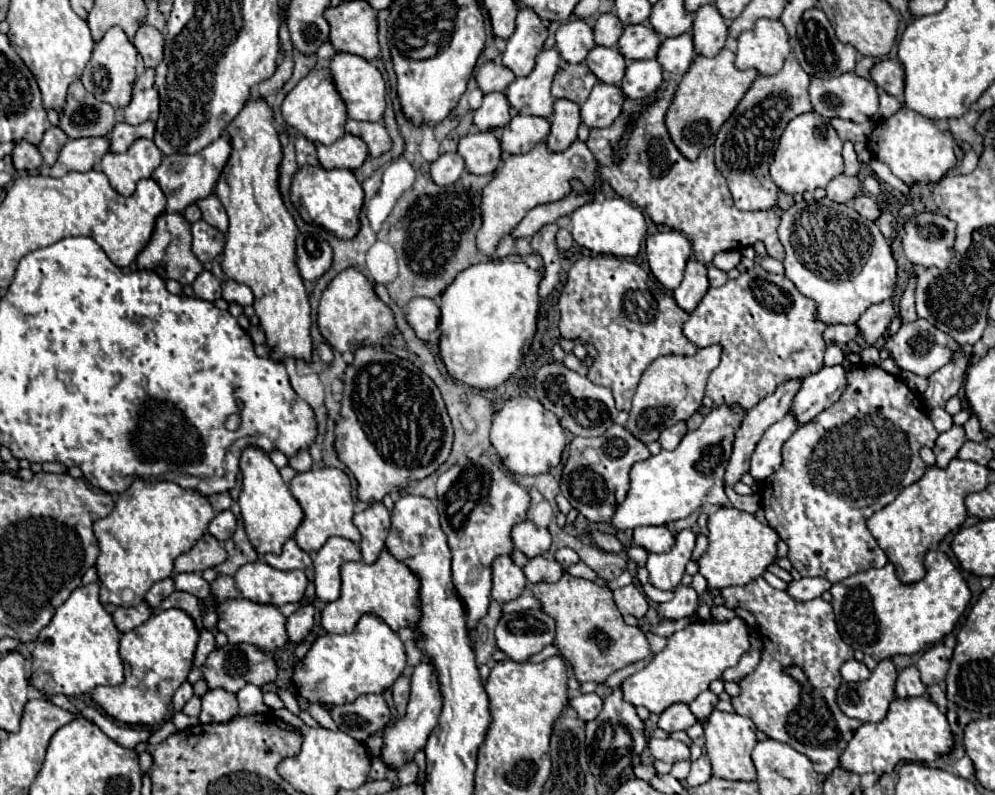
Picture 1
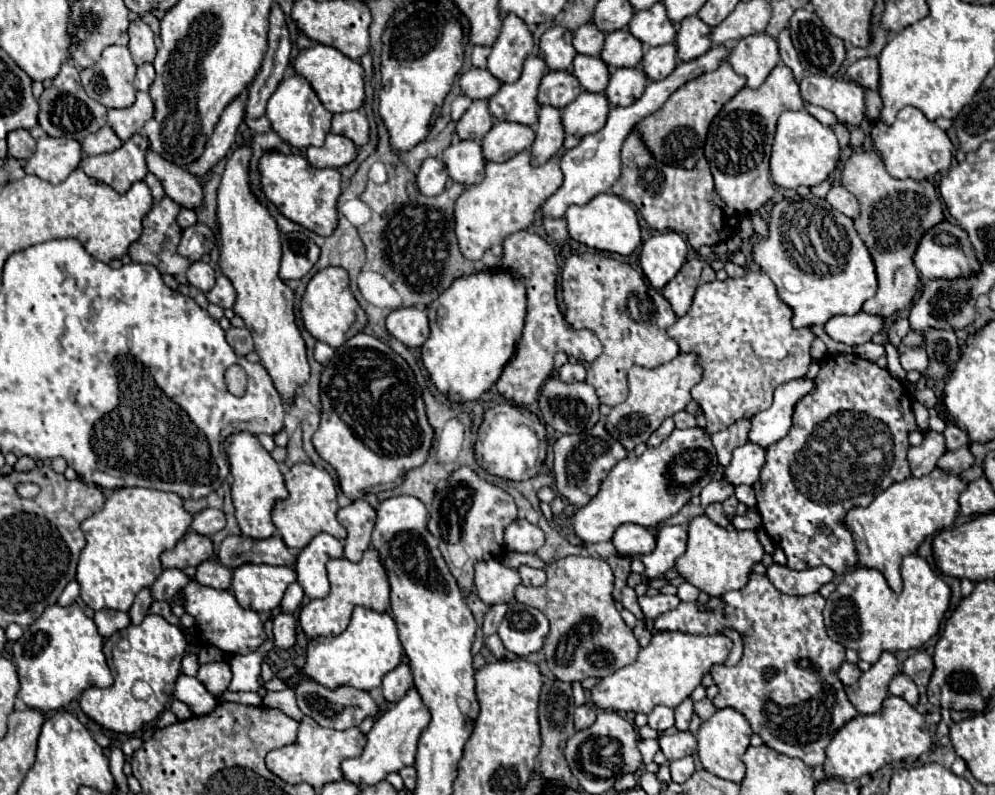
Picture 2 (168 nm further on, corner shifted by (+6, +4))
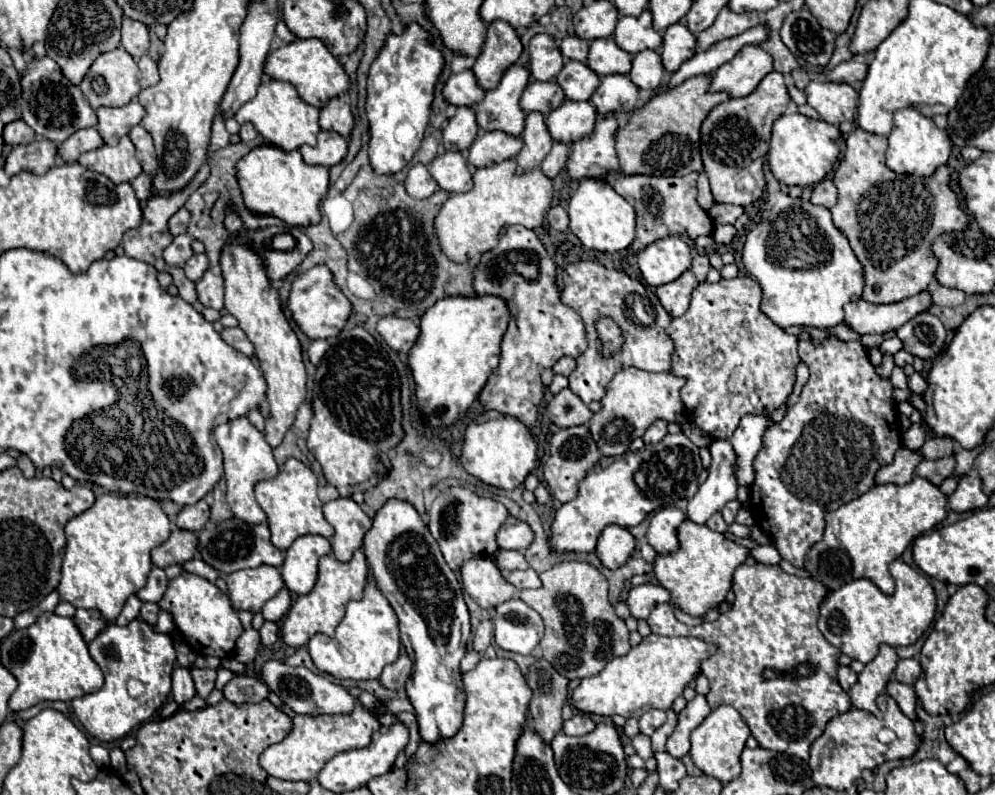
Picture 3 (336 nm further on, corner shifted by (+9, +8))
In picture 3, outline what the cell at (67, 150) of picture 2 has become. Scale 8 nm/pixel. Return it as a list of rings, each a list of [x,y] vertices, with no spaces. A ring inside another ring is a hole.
[[[49,139],[33,141],[29,145],[17,145],[13,147],[11,155],[7,157],[5,171],[7,175],[15,175],[21,169],[31,171],[37,175],[45,175],[51,167],[57,163],[57,145]]]

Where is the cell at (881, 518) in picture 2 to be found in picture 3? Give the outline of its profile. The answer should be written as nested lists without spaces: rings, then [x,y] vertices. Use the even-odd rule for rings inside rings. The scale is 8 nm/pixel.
[[[915,477],[905,485],[877,485],[859,499],[827,513],[825,537],[811,547],[805,569],[811,571],[811,579],[819,579],[829,591],[839,589],[847,581],[867,577],[885,595],[891,595],[895,581],[887,569],[889,563],[901,557],[915,537],[935,529],[945,517],[947,495],[925,477]]]

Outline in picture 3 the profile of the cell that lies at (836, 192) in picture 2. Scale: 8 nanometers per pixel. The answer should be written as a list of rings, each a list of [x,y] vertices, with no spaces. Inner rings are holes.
[[[823,179],[821,183],[817,183],[813,187],[811,201],[815,205],[823,205],[823,207],[831,209],[837,203],[837,187],[835,187],[835,183],[831,179]]]

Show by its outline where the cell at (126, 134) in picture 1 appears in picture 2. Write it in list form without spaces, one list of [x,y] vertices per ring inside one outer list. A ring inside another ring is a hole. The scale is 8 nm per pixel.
[[[106,125],[96,133],[90,133],[84,141],[82,141],[82,153],[84,155],[102,155],[102,153],[110,153],[114,149],[118,149],[122,145],[122,141],[114,135],[112,127]]]

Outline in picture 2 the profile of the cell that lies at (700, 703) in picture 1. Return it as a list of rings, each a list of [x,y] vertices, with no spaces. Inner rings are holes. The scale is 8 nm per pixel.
[[[686,699],[684,703],[680,703],[680,705],[674,709],[674,715],[676,715],[674,727],[676,727],[678,731],[686,731],[686,725],[690,723],[692,713],[694,713],[694,701],[692,701],[692,699]]]

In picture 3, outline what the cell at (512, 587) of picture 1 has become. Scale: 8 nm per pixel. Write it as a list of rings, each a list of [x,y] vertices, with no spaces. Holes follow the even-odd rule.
[[[469,559],[461,567],[461,581],[471,599],[483,609],[497,607],[515,595],[515,587],[491,559]]]

